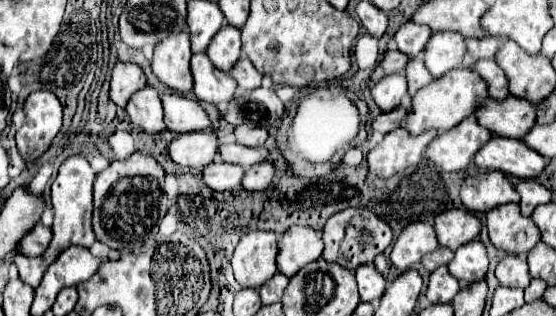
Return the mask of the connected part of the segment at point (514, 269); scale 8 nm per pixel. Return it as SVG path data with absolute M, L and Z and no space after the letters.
M513 255L499 261L495 275L503 287L527 287L527 283L531 281L527 261L523 257Z

